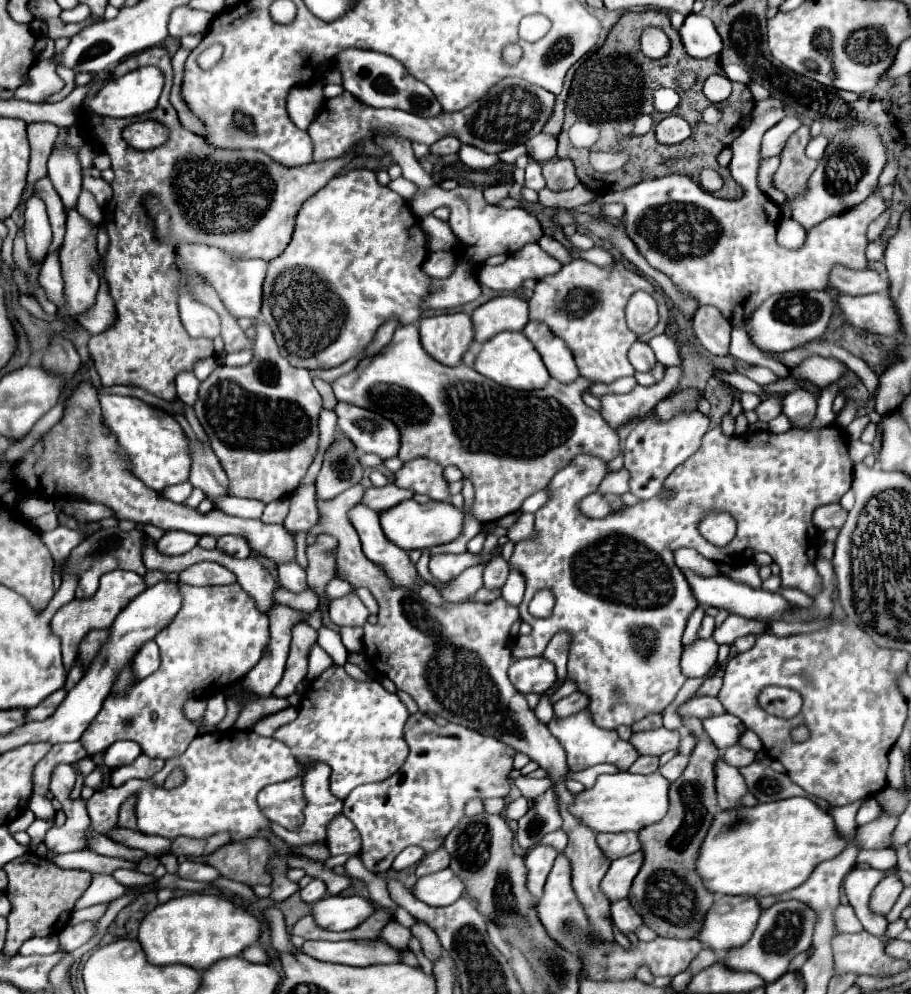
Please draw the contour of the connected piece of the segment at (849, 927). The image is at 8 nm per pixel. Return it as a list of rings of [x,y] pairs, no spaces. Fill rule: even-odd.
[[[840,904],[836,910],[834,910],[834,928],[838,934],[852,934],[852,932],[860,932],[864,930],[862,924],[858,922],[852,906],[848,904]]]

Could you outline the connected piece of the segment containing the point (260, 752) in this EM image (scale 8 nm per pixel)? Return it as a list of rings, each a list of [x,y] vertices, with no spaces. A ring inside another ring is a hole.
[[[214,730],[198,734],[182,756],[166,760],[164,768],[152,778],[128,780],[118,788],[108,786],[102,792],[94,792],[86,806],[92,818],[92,828],[102,836],[108,836],[116,828],[120,804],[136,792],[138,832],[142,834],[156,834],[174,840],[178,836],[208,838],[218,832],[230,832],[232,842],[238,842],[262,836],[262,832],[270,830],[270,821],[256,804],[258,792],[272,782],[292,780],[298,772],[300,764],[284,742],[264,738],[252,730]],[[176,766],[184,768],[186,782],[178,788],[166,790],[162,784]]]

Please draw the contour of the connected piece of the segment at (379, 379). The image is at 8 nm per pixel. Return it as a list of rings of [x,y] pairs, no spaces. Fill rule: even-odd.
[[[414,324],[398,326],[392,342],[382,348],[380,354],[332,382],[338,402],[356,404],[394,422],[400,432],[398,458],[402,462],[426,456],[438,460],[442,466],[458,466],[464,478],[468,478],[474,486],[476,498],[472,514],[480,522],[500,520],[502,516],[516,512],[528,496],[550,484],[554,474],[568,466],[574,456],[588,452],[602,458],[604,462],[610,462],[620,452],[616,430],[608,426],[600,412],[588,408],[582,400],[582,390],[588,386],[590,382],[580,376],[574,384],[560,384],[552,378],[544,388],[530,392],[502,388],[466,364],[450,368],[436,362],[424,352],[418,328]]]

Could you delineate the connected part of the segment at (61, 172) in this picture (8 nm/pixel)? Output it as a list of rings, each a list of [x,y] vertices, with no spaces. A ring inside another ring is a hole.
[[[70,128],[66,138],[66,150],[52,152],[48,160],[48,176],[62,198],[64,210],[72,210],[80,196],[80,162],[76,156],[76,148],[84,144],[82,136],[78,136],[78,128]]]

